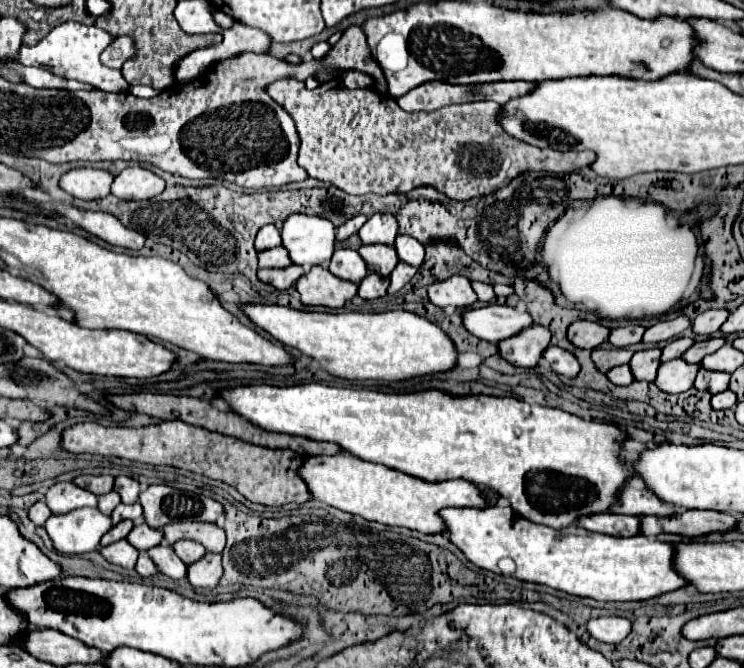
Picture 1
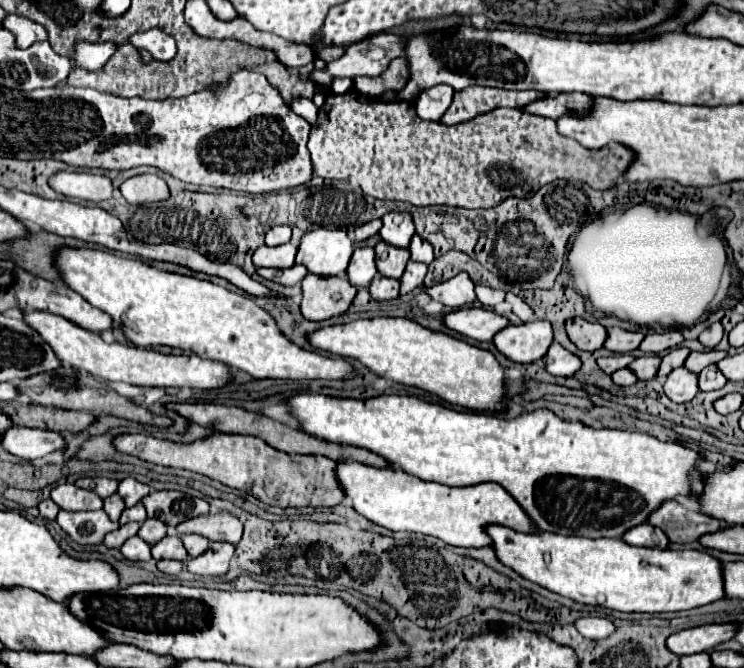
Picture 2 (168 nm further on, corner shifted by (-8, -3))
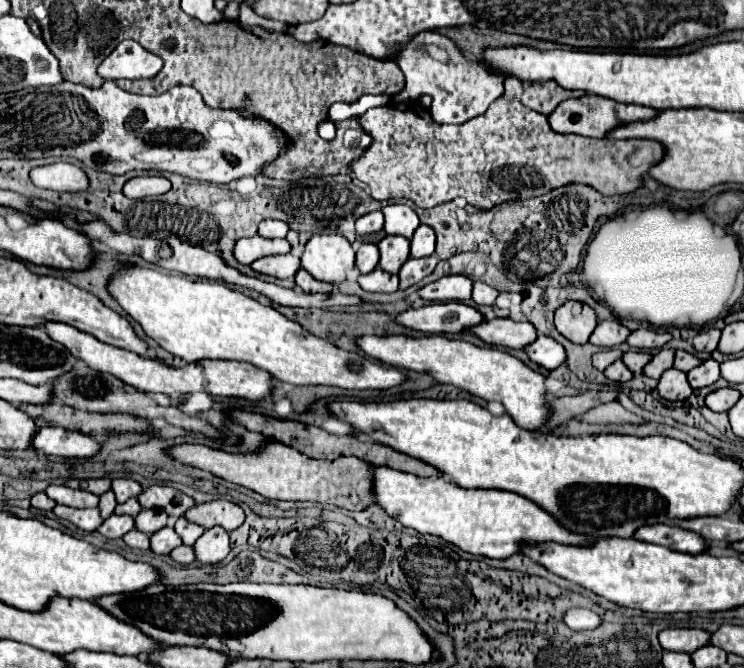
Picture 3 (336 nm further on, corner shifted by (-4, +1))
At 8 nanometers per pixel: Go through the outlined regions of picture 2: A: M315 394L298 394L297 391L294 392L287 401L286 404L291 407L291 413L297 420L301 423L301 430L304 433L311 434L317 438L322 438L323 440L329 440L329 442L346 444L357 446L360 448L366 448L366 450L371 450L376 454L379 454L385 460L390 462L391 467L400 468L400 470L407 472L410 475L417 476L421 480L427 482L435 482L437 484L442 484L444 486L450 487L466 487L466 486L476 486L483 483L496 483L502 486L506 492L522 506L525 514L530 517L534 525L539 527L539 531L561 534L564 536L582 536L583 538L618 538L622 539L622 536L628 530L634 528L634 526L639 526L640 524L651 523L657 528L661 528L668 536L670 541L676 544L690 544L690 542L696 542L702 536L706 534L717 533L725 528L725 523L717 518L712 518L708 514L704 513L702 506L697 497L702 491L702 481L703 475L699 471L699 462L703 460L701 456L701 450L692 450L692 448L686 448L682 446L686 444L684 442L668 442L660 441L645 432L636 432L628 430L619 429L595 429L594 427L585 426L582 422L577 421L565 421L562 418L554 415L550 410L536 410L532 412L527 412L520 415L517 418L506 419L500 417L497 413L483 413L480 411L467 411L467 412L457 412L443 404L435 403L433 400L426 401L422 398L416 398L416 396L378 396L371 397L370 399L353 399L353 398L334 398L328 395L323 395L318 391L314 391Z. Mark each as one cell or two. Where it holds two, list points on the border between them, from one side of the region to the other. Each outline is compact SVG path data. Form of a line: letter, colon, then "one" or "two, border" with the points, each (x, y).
A: two, border (695, 500), (687, 496), (677, 495), (662, 503), (647, 518), (647, 522)

